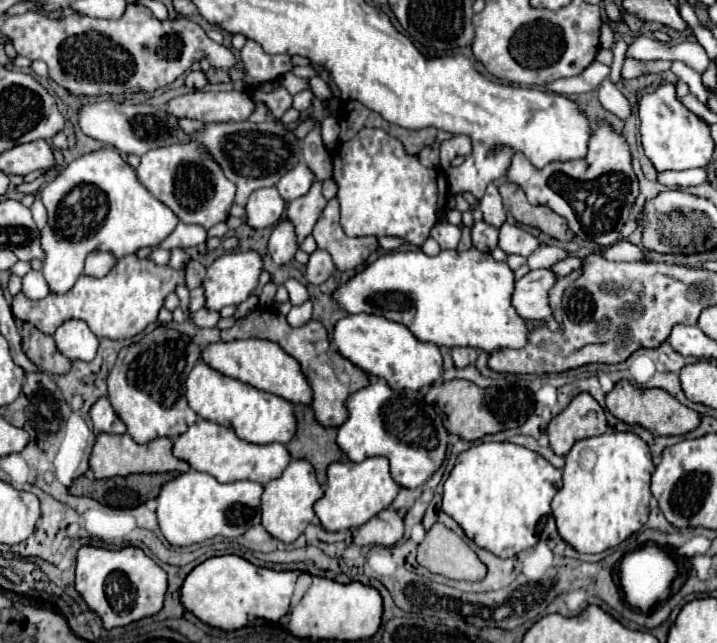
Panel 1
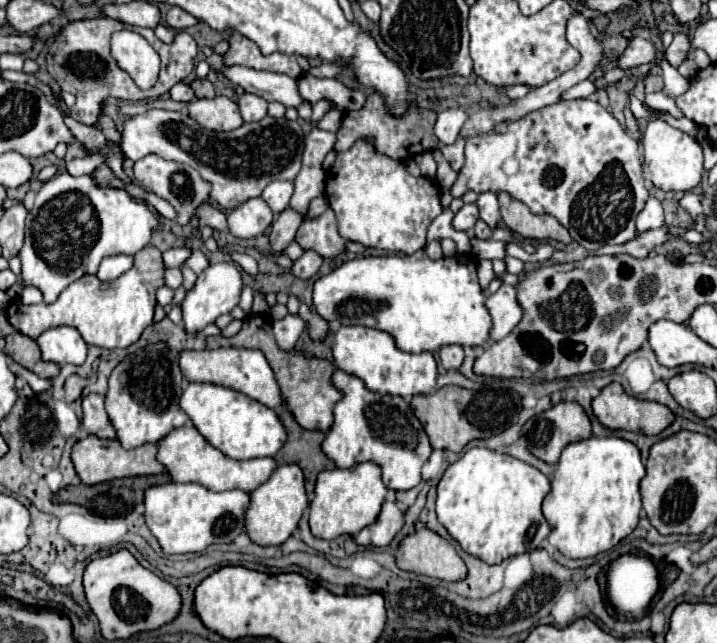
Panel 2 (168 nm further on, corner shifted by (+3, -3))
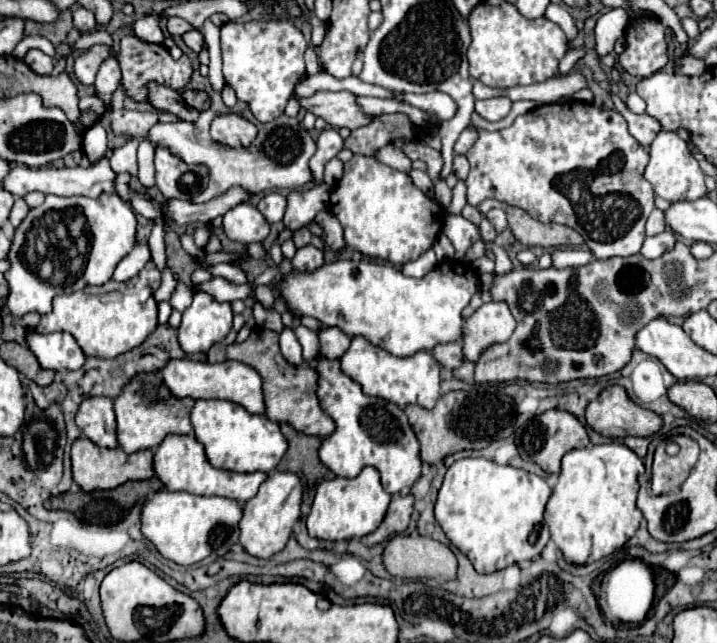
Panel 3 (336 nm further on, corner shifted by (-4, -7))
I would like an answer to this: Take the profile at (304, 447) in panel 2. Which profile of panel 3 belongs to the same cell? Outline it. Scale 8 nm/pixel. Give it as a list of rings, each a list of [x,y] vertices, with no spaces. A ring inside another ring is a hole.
[[[280,424],[280,428],[288,440],[288,452],[280,460],[278,470],[298,474],[306,488],[306,496],[312,496],[314,488],[322,480],[332,480],[336,476],[318,458],[322,440],[318,436],[306,436],[306,434],[290,428],[290,424]]]

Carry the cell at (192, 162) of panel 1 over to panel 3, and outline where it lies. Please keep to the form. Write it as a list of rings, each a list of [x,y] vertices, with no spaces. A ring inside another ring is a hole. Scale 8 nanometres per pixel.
[[[156,148],[156,186],[164,198],[192,200],[208,184],[206,168],[188,166],[164,148]]]

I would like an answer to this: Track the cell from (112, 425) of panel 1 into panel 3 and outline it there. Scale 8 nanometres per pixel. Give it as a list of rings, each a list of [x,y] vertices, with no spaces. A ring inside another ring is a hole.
[[[92,396],[80,404],[76,414],[76,424],[82,428],[86,438],[104,448],[116,448],[116,418],[112,410],[112,400],[106,396]]]

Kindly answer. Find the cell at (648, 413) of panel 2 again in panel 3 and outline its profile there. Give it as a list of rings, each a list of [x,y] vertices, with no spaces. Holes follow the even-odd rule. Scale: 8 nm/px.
[[[608,386],[600,392],[600,396],[588,404],[586,408],[586,422],[592,430],[596,430],[598,434],[602,436],[608,436],[608,438],[626,438],[626,436],[652,436],[656,434],[660,428],[662,428],[662,418],[652,412],[652,410],[646,410],[638,404],[634,404],[626,390],[622,386]]]

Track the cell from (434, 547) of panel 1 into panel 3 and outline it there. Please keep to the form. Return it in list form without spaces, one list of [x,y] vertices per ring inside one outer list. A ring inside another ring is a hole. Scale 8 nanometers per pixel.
[[[394,536],[384,550],[384,564],[386,570],[392,576],[400,576],[400,578],[438,578],[438,580],[454,580],[454,576],[458,574],[458,560],[454,556],[454,552],[428,536]]]

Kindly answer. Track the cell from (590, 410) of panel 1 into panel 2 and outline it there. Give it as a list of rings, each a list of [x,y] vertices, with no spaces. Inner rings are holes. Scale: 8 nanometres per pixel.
[[[559,402],[553,408],[529,418],[523,424],[521,436],[527,440],[527,448],[533,456],[537,456],[539,460],[543,460],[547,464],[557,464],[557,460],[559,460],[559,456],[567,444],[579,442],[579,440],[585,440],[591,436],[591,422],[579,404]]]

